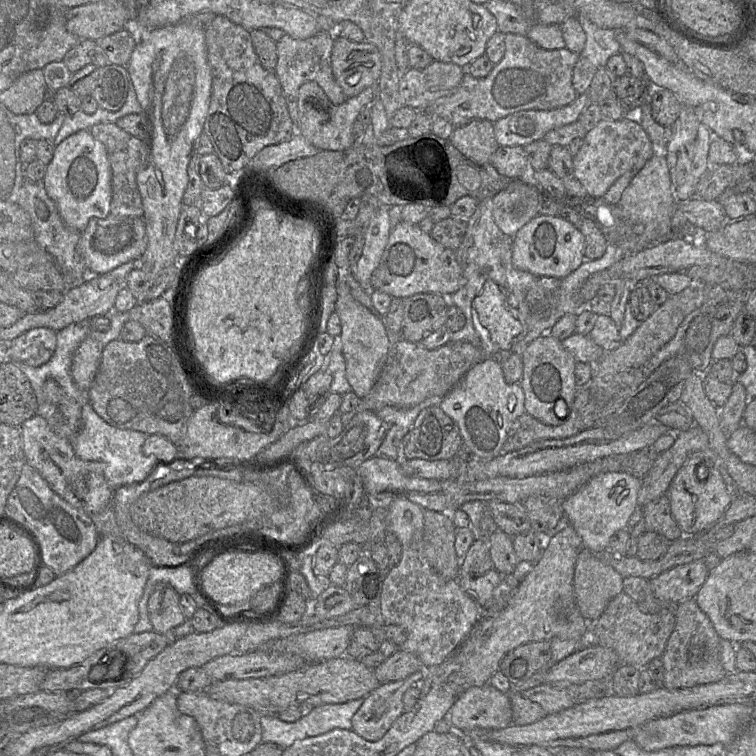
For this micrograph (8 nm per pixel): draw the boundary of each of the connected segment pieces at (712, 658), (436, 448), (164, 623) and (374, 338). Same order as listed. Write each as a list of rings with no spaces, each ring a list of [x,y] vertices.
[[[694,598],[676,604],[673,609],[676,624],[660,657],[664,666],[664,676],[660,686],[667,689],[683,689],[721,680],[728,673],[720,659],[721,638],[710,619],[700,610]]]
[[[440,406],[422,410],[403,438],[403,459],[449,460],[463,445],[457,424]]]
[[[158,583],[148,599],[148,614],[153,626],[153,631],[171,635],[171,631],[183,624],[186,620],[180,605],[180,594],[167,583]]]
[[[339,270],[337,280],[337,299],[335,312],[341,321],[341,348],[345,358],[346,378],[356,396],[364,398],[373,388],[384,366],[390,348],[390,340],[383,319],[377,313],[372,313],[351,295],[345,282],[345,275]]]

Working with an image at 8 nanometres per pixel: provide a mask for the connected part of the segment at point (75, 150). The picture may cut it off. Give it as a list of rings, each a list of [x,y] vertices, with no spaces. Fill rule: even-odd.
[[[80,130],[55,146],[43,183],[63,222],[71,229],[81,233],[91,218],[105,218],[110,214],[112,170],[105,146],[89,130]]]

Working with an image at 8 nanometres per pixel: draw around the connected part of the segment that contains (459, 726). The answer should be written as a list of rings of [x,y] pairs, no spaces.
[[[489,683],[472,686],[459,694],[449,711],[454,730],[463,733],[474,729],[502,729],[512,724],[512,707],[509,694],[500,692]]]

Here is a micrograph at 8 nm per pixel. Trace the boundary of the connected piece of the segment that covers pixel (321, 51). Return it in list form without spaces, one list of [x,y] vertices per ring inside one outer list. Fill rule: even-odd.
[[[320,32],[308,39],[300,40],[285,34],[276,44],[278,63],[274,70],[283,90],[288,111],[294,125],[298,120],[298,92],[307,82],[316,82],[325,92],[332,104],[339,106],[347,97],[336,82],[332,71],[332,48],[335,39],[334,32]]]

